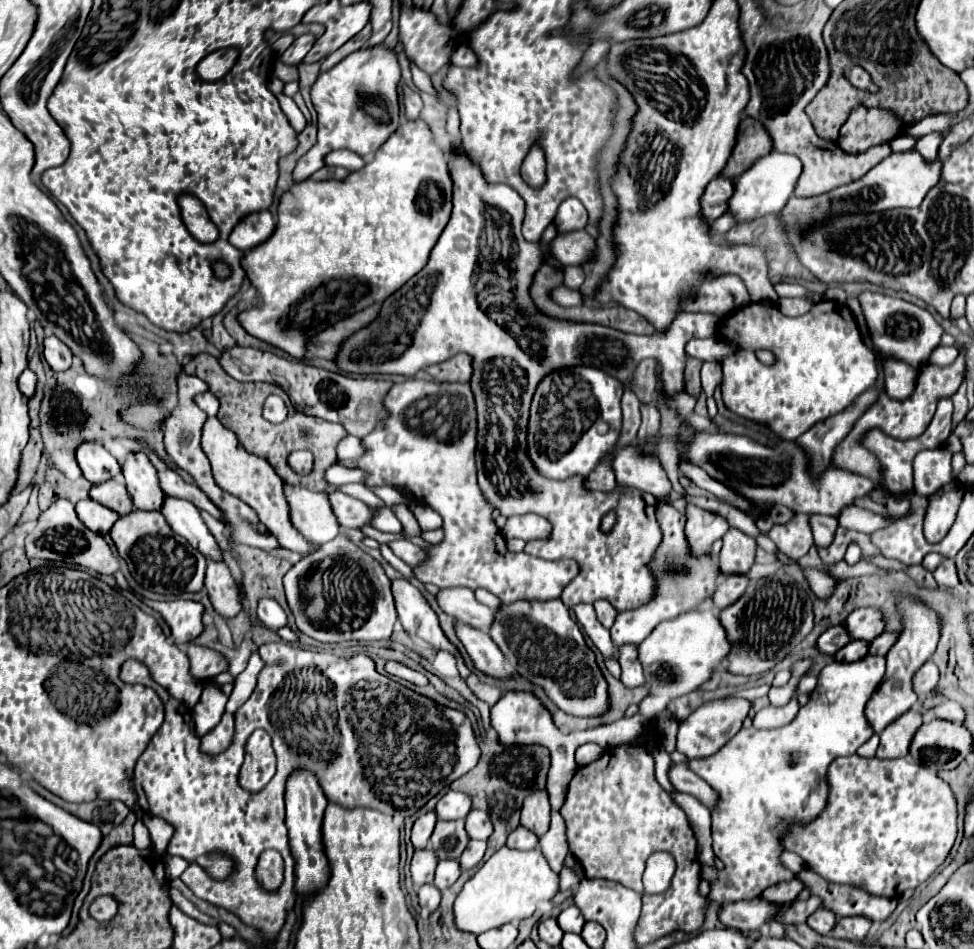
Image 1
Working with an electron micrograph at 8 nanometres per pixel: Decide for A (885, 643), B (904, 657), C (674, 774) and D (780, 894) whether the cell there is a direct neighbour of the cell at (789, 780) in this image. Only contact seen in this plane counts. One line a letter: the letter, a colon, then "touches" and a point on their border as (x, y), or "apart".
A: touches (877, 655)
B: touches (871, 696)
C: touches (705, 783)
D: touches (777, 883)

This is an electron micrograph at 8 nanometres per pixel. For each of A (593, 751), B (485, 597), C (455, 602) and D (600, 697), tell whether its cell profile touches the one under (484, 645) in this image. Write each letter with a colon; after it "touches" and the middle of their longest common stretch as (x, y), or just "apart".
A: apart
B: apart
C: touches (470, 625)
D: touches (500, 651)

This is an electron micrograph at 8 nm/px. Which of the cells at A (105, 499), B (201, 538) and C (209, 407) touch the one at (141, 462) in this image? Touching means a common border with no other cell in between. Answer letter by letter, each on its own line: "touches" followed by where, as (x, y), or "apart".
A: touches (127, 491)
B: touches (161, 502)
C: apart

